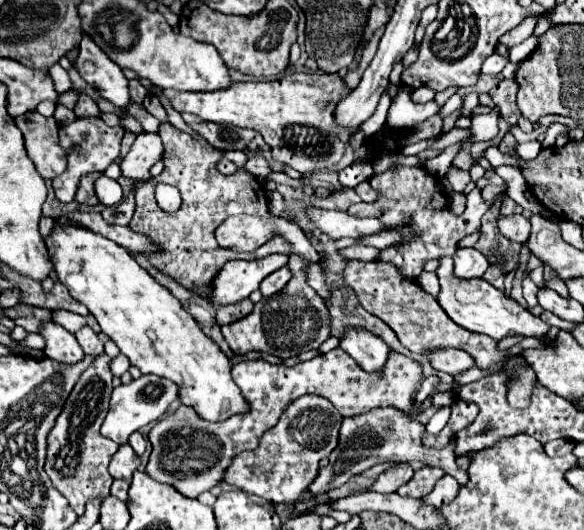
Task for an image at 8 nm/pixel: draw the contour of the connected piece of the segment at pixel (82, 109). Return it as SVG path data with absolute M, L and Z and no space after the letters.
M82 94L80 100L78 100L78 104L76 104L76 108L74 108L74 114L78 118L92 118L92 116L100 116L102 110L98 108L98 104L90 96Z

